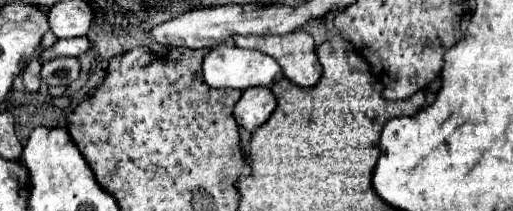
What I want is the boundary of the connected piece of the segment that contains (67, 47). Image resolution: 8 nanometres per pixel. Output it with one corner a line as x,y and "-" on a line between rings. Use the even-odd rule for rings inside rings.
74,37
74,39
66,39
64,45
54,45
52,49
44,51
44,53
40,55
40,61
48,61
48,59
54,59
54,57
60,57
60,55
78,57
78,55
86,53
88,49
90,49
88,37

